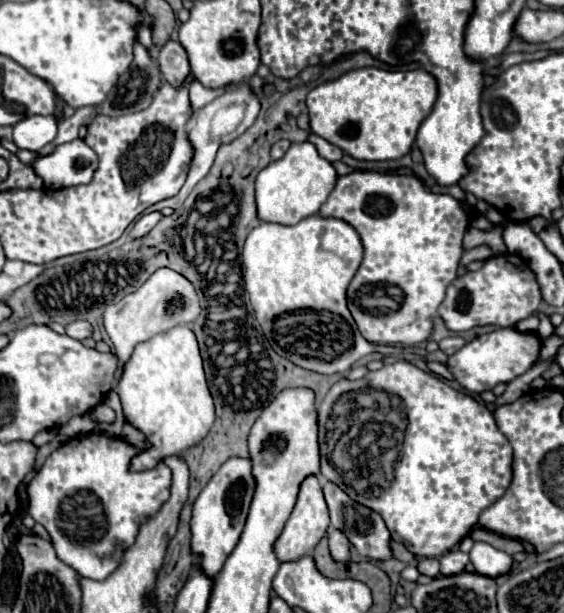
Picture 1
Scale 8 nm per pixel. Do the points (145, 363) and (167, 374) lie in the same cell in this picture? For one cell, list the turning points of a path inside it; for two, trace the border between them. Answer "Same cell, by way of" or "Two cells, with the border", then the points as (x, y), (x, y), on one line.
Same cell, by way of (156, 367)

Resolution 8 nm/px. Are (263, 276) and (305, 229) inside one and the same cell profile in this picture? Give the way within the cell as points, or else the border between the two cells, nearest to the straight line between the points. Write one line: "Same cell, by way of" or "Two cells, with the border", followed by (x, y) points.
Same cell, by way of (292, 256)

